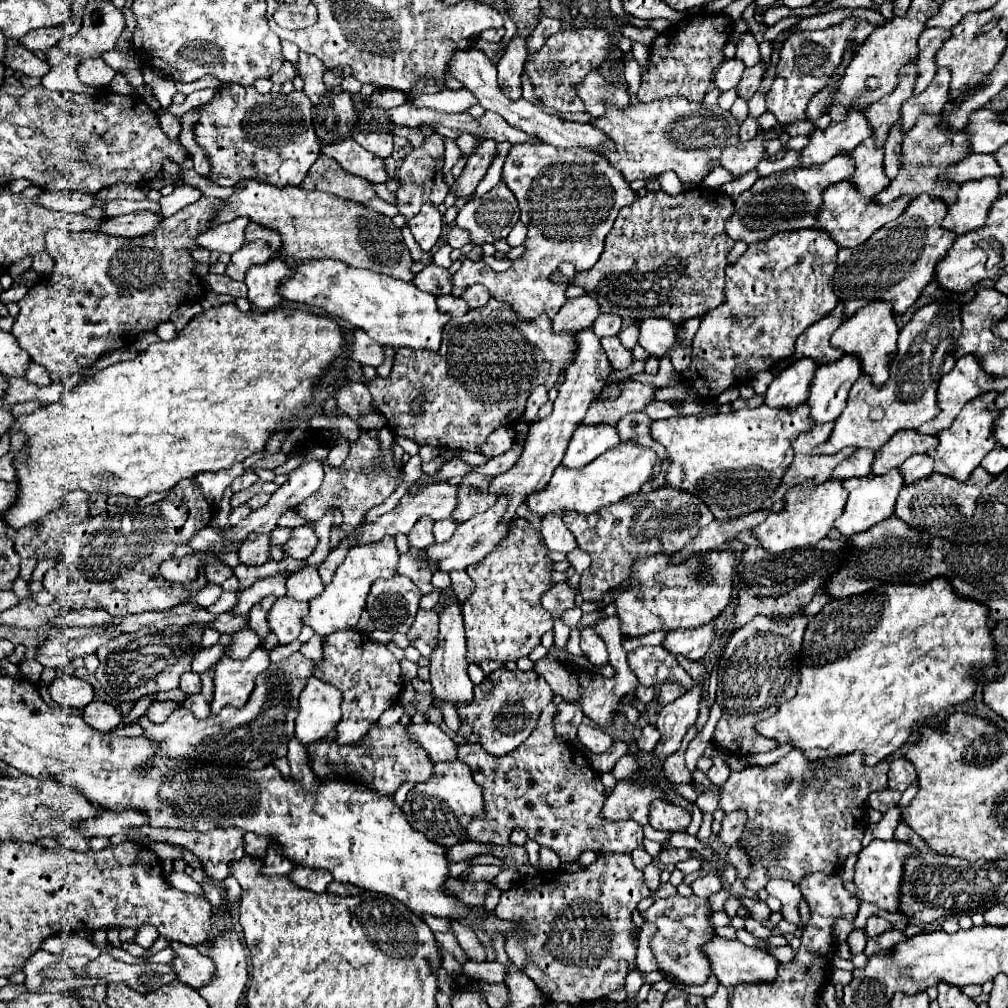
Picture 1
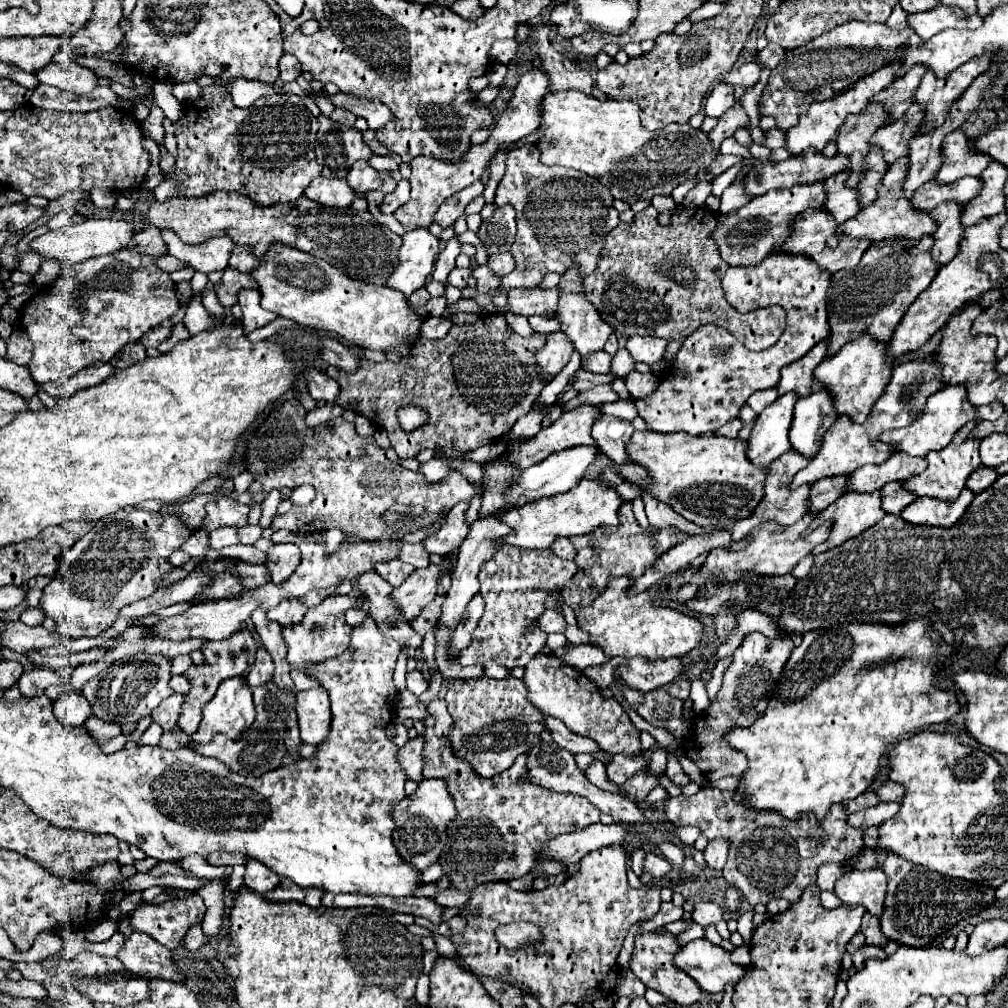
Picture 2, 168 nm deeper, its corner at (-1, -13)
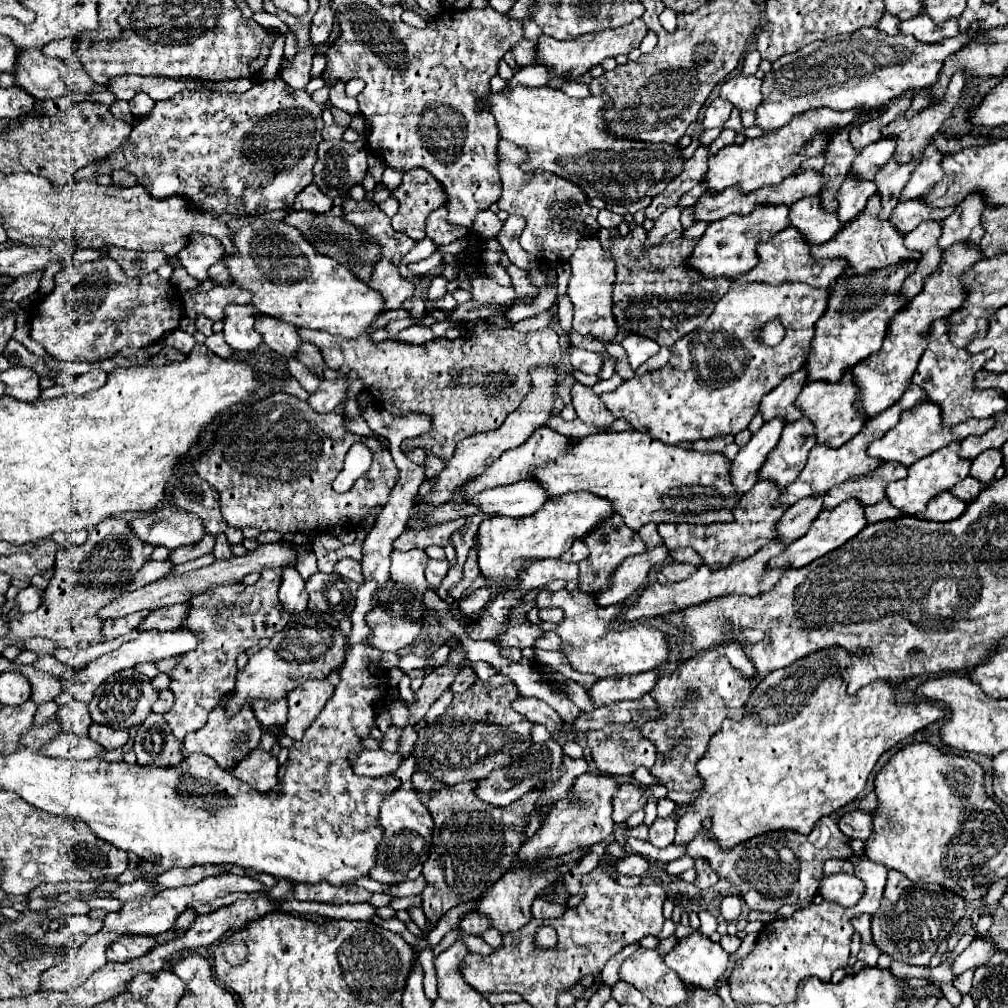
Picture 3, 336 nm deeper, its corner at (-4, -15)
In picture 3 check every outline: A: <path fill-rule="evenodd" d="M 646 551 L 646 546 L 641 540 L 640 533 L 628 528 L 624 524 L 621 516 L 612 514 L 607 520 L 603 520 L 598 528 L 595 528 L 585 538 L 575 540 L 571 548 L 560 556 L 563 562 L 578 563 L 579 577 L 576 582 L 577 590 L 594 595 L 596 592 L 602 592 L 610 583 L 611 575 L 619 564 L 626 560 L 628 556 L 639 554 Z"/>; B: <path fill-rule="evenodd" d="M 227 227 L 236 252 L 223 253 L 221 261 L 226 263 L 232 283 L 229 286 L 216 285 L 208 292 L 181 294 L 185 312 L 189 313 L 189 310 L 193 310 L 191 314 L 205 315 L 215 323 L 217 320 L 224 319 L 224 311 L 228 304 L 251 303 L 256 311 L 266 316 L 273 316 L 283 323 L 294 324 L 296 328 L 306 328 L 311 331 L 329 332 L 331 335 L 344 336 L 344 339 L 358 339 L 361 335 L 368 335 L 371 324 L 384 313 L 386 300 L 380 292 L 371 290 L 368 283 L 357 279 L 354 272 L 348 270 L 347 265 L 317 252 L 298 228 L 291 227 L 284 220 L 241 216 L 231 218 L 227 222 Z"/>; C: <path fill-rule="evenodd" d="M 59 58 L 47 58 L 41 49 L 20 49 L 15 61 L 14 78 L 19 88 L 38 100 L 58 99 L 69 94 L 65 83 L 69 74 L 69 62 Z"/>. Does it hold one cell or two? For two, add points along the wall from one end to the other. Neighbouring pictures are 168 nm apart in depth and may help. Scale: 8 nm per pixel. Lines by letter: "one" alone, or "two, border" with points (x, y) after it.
A: two, border (582, 539), (587, 548), (587, 554), (582, 560), (577, 562)
B: two, border (232, 283), (245, 288), (251, 294), (251, 302)
C: one

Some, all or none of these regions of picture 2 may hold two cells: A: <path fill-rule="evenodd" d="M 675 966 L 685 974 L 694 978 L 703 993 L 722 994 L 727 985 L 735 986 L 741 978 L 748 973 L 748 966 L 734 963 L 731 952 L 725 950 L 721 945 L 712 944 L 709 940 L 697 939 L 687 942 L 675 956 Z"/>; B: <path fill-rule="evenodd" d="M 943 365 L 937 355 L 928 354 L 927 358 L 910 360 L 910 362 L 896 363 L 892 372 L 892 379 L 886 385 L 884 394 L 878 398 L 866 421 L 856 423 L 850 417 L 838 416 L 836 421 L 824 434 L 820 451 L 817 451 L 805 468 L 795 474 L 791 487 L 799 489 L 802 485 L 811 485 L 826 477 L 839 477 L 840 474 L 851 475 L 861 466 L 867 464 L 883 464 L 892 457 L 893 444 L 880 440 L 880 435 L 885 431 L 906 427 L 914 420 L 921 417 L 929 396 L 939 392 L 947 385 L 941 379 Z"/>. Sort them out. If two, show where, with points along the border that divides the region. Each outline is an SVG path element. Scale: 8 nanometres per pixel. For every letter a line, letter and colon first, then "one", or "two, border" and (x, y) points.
A: one
B: one

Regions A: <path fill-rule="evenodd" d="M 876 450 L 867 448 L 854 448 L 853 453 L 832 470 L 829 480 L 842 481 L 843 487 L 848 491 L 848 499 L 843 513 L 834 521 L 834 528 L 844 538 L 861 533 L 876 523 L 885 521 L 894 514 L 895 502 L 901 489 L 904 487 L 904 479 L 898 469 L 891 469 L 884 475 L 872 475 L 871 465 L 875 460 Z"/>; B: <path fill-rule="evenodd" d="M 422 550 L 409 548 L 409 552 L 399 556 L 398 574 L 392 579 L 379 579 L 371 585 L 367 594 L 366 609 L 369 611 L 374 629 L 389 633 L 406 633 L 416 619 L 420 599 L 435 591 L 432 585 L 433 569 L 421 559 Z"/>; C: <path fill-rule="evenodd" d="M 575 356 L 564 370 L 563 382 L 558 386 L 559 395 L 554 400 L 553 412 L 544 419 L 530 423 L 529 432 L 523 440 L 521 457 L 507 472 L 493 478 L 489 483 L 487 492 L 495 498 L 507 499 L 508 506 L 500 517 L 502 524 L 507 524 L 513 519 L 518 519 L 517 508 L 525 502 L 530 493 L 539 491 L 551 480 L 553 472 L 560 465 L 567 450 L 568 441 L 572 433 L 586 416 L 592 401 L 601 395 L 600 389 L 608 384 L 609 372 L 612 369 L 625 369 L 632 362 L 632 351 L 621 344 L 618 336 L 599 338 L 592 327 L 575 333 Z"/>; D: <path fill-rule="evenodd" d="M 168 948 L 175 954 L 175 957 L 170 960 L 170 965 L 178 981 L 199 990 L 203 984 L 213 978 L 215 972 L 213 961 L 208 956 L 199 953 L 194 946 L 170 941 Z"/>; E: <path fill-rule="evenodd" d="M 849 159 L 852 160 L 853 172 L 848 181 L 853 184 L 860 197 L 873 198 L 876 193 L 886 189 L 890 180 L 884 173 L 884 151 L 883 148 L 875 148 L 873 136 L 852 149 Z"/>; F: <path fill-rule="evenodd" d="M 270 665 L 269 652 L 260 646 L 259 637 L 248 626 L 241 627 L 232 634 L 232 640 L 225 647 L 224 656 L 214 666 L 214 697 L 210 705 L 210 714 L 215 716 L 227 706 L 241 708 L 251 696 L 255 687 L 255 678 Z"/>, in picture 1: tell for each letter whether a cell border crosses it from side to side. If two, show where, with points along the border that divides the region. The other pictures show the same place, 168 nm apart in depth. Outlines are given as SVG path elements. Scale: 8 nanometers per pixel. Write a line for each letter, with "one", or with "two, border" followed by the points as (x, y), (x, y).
A: two, border (870, 474), (846, 478), (842, 481)
B: two, border (398, 574), (407, 575), (421, 596)
C: two, border (600, 338), (600, 346), (612, 368)
D: one
E: one
F: two, border (259, 646), (243, 659), (228, 655), (224, 656)

